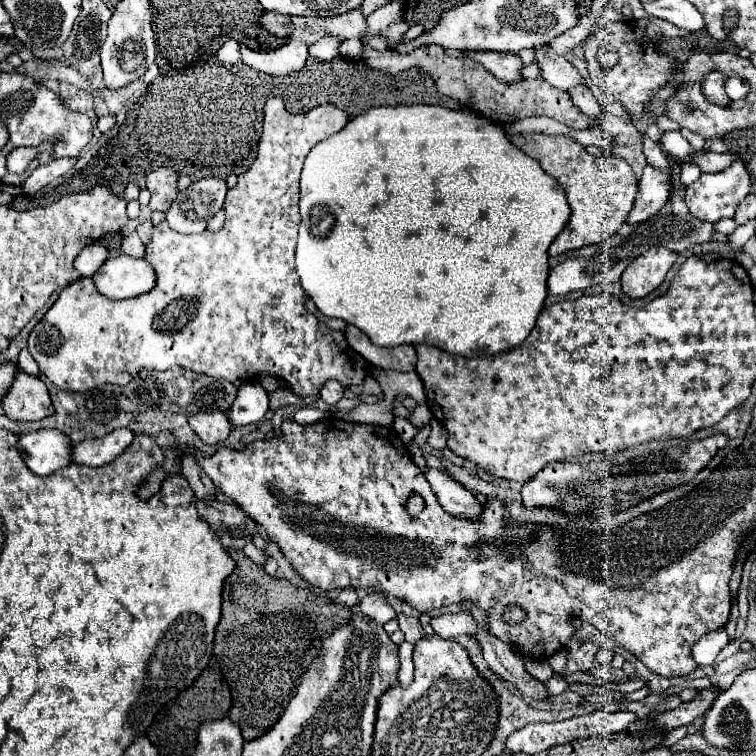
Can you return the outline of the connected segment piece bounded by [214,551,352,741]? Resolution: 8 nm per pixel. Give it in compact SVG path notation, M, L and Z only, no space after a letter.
M228 551L228 553L236 561L236 569L230 577L226 577L222 587L222 619L216 627L214 657L220 663L222 675L230 685L232 705L238 699L240 711L244 711L244 717L236 721L242 729L242 737L246 741L252 741L262 737L278 723L280 715L288 705L288 699L298 689L298 681L306 673L306 667L310 667L314 655L318 655L318 647L322 645L322 639L326 639L330 631L346 625L348 619L352 617L352 609L340 603L338 599L330 597L328 591L320 591L316 587L300 589L288 583L286 579L268 575L262 565L250 561L242 551Z

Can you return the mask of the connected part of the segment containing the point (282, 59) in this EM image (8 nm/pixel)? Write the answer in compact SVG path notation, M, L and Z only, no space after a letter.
M288 41L276 51L252 51L242 45L244 63L269 75L290 75L298 72L308 59L308 47L300 41Z

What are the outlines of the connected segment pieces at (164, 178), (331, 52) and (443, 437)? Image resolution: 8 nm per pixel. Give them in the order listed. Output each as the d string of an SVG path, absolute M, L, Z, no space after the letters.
M158 167L146 175L146 187L152 193L150 209L168 211L178 197L178 171L172 167Z
M322 37L318 43L314 43L310 47L310 55L320 59L320 61L330 61L339 55L340 39L332 39L332 37Z
M430 419L430 437L428 437L428 445L434 449L444 449L448 445L448 431L446 427L438 421L438 419Z

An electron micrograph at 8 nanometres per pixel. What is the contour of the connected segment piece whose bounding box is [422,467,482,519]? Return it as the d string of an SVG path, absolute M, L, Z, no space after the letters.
M426 467L422 473L426 475L426 481L432 485L432 491L438 497L438 503L442 505L444 511L448 511L450 515L468 517L468 519L480 517L482 513L480 501L458 481L454 481L446 471Z

